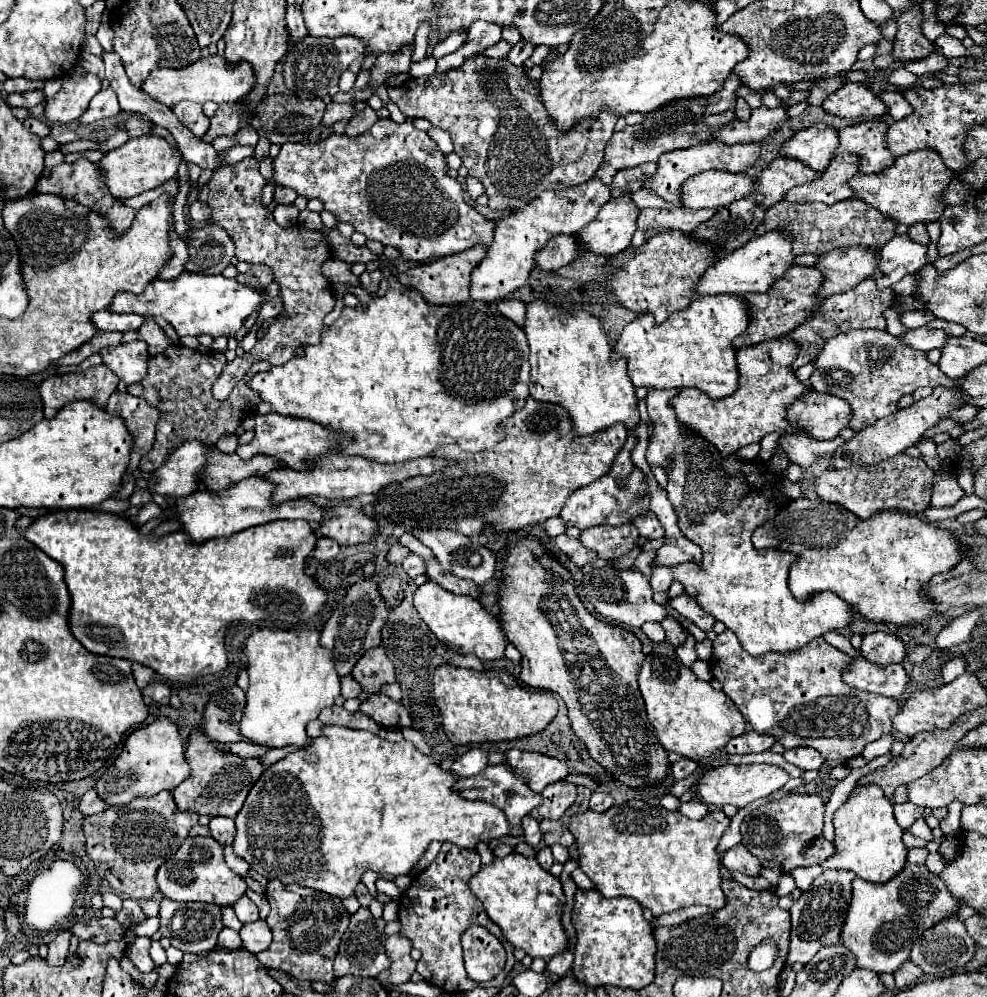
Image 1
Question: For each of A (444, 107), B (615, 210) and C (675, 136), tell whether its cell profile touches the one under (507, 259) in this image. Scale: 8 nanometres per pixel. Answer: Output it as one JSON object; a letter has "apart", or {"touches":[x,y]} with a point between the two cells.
{"A":{"touches":[553,190]},"B":{"touches":[594,218]},"C":{"touches":[601,181]}}

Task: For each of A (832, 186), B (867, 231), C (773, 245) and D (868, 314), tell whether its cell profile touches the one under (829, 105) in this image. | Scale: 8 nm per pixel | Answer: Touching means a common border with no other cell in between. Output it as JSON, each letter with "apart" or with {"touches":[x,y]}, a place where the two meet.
{"A":"apart","B":"apart","C":"apart","D":"apart"}

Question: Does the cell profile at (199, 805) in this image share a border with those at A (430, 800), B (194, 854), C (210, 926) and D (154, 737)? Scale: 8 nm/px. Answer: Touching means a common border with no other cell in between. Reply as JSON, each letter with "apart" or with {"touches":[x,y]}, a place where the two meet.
{"A":{"touches":[248,792]},"B":"apart","C":"apart","D":{"touches":[187,764]}}

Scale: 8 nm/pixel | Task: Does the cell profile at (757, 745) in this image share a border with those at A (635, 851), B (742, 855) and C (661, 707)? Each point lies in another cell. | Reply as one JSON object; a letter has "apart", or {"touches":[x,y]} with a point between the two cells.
{"A":"apart","B":"apart","C":{"touches":[735,736]}}

